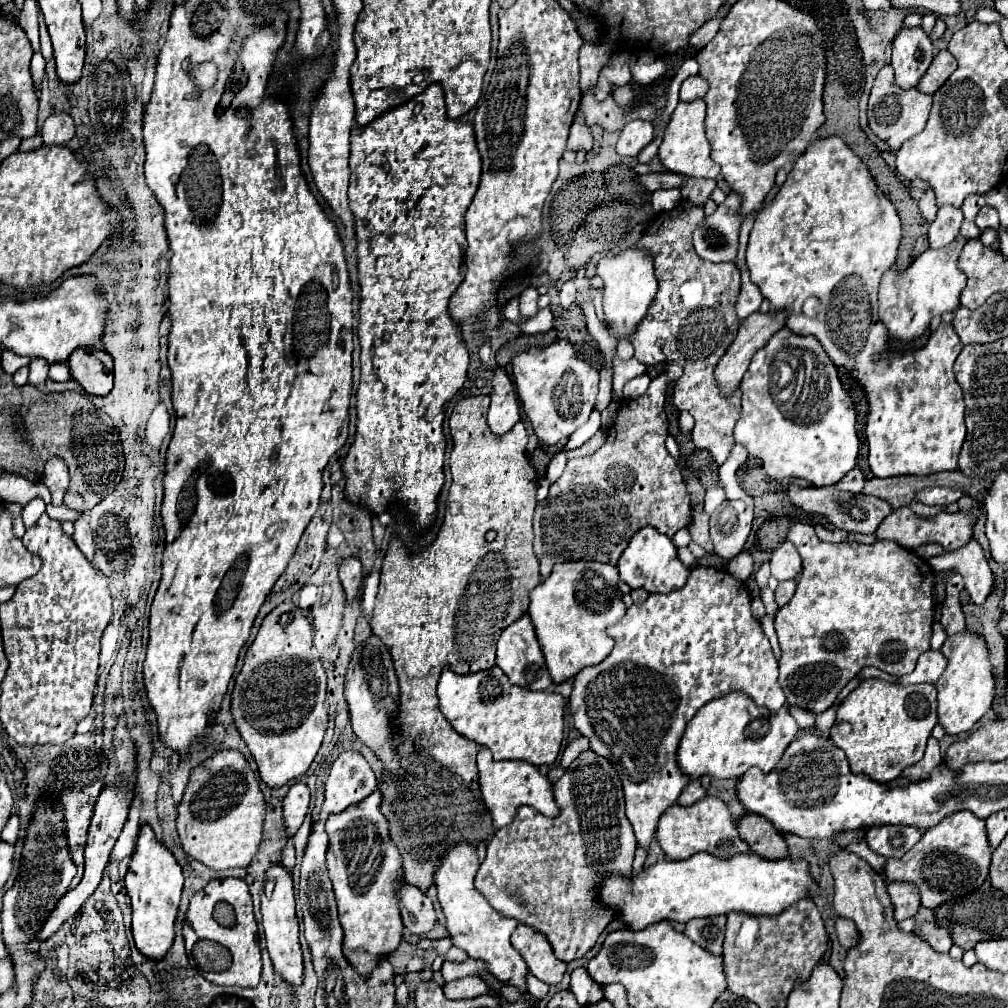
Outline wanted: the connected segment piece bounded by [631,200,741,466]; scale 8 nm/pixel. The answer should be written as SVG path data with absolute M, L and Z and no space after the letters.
M681 200L677 214L659 214L637 242L639 248L647 248L653 256L659 294L645 320L639 324L631 344L635 348L635 358L645 366L655 366L659 362L683 366L683 376L677 380L671 400L677 410L687 410L695 418L691 434L695 448L707 450L721 466L733 448L733 426L741 414L741 390L737 388L729 397L721 396L711 374L717 360L735 340L741 324L735 314L741 280L735 264L713 264L701 260L693 250L691 236L703 220L705 212L701 206Z

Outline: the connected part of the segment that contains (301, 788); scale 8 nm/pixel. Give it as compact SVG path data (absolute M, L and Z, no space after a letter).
M297 782L289 788L283 800L283 816L289 834L295 834L297 828L303 824L303 818L309 808L309 788L303 782Z

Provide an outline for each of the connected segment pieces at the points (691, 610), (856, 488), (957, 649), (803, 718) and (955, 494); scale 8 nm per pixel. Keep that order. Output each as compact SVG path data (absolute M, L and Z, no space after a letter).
M713 566L691 568L683 588L671 594L651 594L643 604L633 604L623 620L607 630L615 640L613 652L595 666L583 668L573 678L569 710L575 728L585 736L595 754L607 758L623 782L627 818L635 830L637 844L649 850L663 812L677 802L679 792L687 786L687 776L675 764L675 750L683 736L685 724L697 710L729 692L743 692L757 700L759 706L779 710L785 694L777 684L777 660L771 652L759 620L751 616L751 598L745 584L725 570Z
M853 468L851 472L847 472L847 476L843 476L843 480L839 480L839 484L835 484L835 488L847 490L847 492L861 492L863 486L865 486L865 476L859 468Z
M963 630L959 634L949 636L941 646L941 652L949 664L939 682L935 684L939 702L937 706L939 724L943 724L947 734L961 734L973 728L973 724L991 708L995 698L995 680L987 654L987 644L983 636L971 630Z
M787 705L787 707L800 728L811 728L814 725L816 714L796 706Z
M923 488L923 492L915 492L915 500L927 506L947 506L957 502L961 496L961 488Z

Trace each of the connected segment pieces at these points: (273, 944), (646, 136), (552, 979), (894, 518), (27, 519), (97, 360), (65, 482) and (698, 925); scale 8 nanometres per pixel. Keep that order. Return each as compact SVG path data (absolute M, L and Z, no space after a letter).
M279 864L267 870L265 888L261 894L261 914L263 914L265 936L267 936L267 950L269 950L275 972L291 988L299 988L299 984L303 984L303 958L301 958L301 946L299 946L299 926L295 918L293 882L291 882L291 874Z
M633 120L629 122L617 140L617 152L621 156L637 156L653 140L653 122Z
M519 924L511 936L511 944L523 956L529 972L545 984L559 984L565 974L565 962L555 958L547 938L531 926Z
M891 512L879 524L879 528L875 532L875 538L877 540L893 540L893 542L897 542L897 544L901 544L903 548L909 548L909 550L917 550L919 546L931 544L931 542L941 544L945 550L957 550L963 544L967 544L969 538L973 536L975 520L977 520L977 516L973 512L971 514L961 514L961 512L947 514L947 512L941 512L935 518L931 518L931 520L919 518L913 512Z
M35 498L29 504L25 504L25 508L23 508L23 524L27 528L33 526L39 520L39 516L43 514L43 510L45 510L45 502L41 498Z
M77 348L69 356L71 376L91 396L107 396L113 388L113 360L105 350Z
M51 458L45 464L45 472L43 472L43 484L49 488L51 492L51 504L59 506L63 504L63 494L69 486L69 474L67 474L67 464L61 458Z
M711 916L711 918L695 918L687 922L685 936L691 938L695 944L707 948L711 954L719 956L725 936L725 916Z

